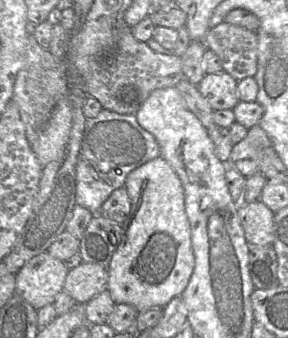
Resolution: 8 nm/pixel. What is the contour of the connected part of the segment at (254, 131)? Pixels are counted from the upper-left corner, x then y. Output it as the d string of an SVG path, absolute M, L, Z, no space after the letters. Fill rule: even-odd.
M256 125L248 129L245 138L233 146L228 162L223 163L247 178L260 173L260 162L264 150L270 147L272 142L267 133Z

